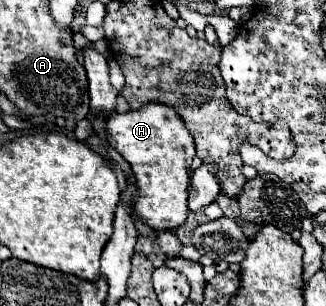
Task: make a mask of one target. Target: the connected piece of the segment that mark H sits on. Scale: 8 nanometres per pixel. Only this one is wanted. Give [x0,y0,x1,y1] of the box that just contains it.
[107,103,195,231]

